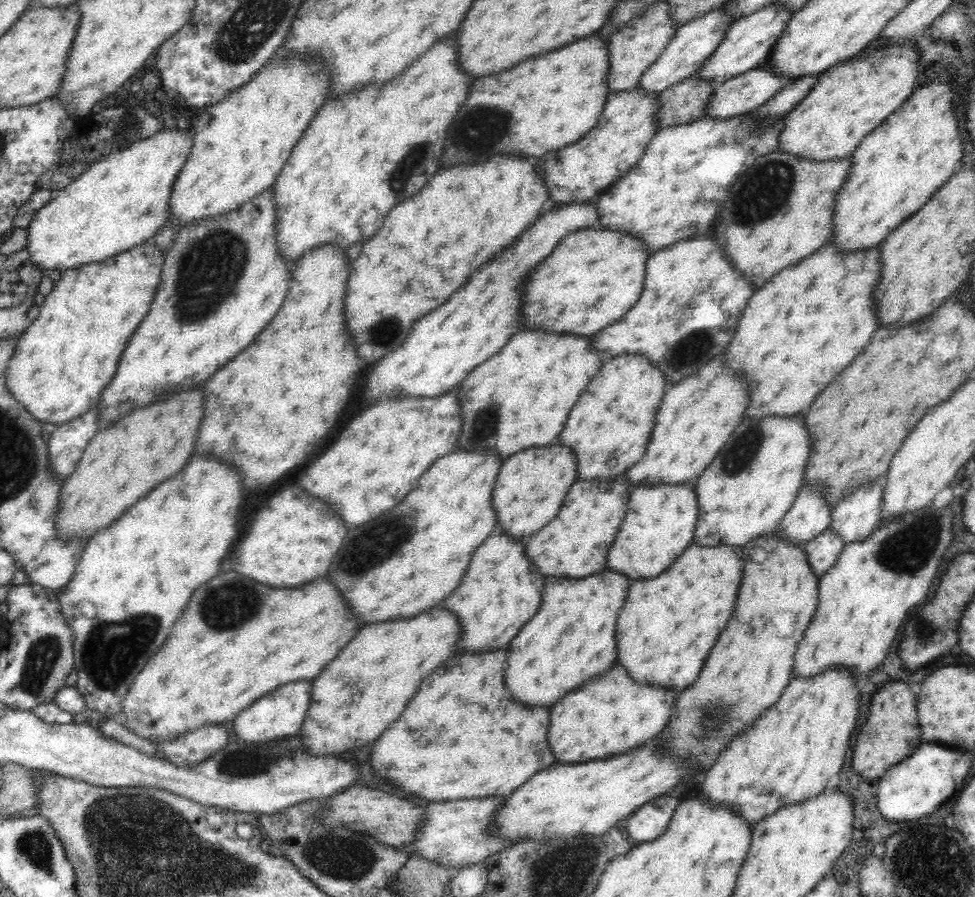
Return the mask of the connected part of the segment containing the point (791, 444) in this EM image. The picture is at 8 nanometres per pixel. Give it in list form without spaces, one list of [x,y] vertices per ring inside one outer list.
[[[794,416],[794,418],[767,418],[766,420],[746,420],[736,426],[732,436],[728,439],[728,442],[718,450],[716,458],[708,465],[708,468],[704,469],[699,477],[694,481],[694,488],[696,494],[696,526],[694,528],[694,536],[692,536],[692,542],[700,544],[700,546],[710,548],[710,546],[744,546],[748,542],[760,538],[772,533],[775,528],[780,524],[782,517],[790,510],[795,498],[798,497],[799,491],[802,488],[802,478],[804,478],[804,464],[808,460],[809,452],[809,440],[808,432],[804,426],[803,418],[800,416]]]

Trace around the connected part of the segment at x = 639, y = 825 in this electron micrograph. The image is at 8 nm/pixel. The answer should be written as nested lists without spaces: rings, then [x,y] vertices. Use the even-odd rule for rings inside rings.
[[[654,797],[627,818],[626,834],[635,845],[658,840],[667,830],[678,805],[676,798]]]

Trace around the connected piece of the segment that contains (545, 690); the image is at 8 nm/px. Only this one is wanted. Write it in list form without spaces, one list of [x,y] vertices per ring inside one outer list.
[[[602,572],[584,580],[546,578],[536,616],[510,642],[504,686],[524,706],[552,706],[594,676],[608,672],[616,660],[616,618],[624,606],[628,578]]]

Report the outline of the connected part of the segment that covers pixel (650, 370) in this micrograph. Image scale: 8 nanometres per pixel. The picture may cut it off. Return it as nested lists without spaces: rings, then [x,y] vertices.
[[[620,356],[608,360],[591,382],[560,432],[556,443],[570,446],[576,457],[576,481],[611,479],[644,456],[648,436],[664,396],[664,376],[644,356]]]

